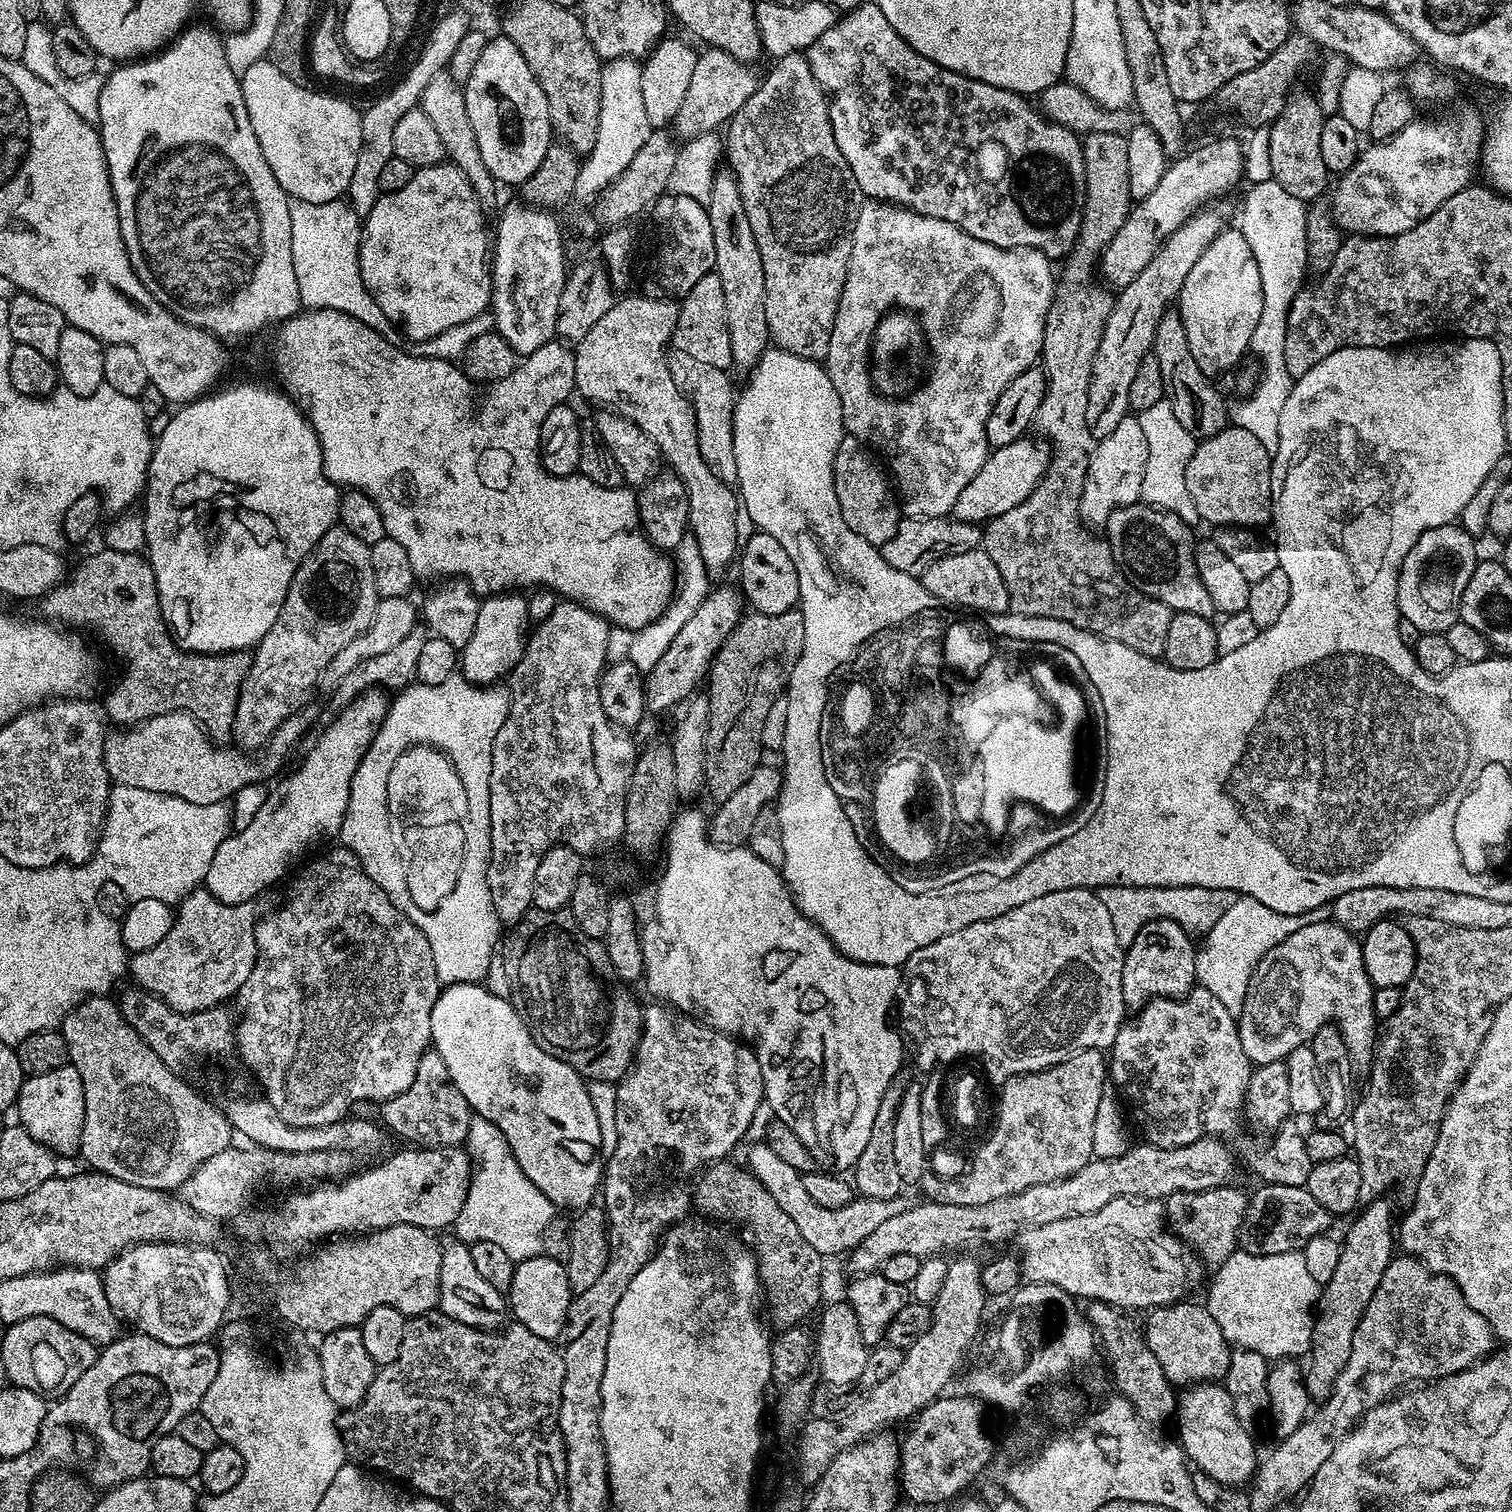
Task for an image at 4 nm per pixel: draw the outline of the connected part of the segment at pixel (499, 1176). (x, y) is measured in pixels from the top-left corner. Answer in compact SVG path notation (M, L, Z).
M473 1115L466 1144L475 1166L466 1201L463 1202L458 1218L452 1225L455 1237L469 1246L474 1242L496 1243L516 1263L541 1255L542 1234L553 1218L554 1205L526 1178L526 1174L522 1173L522 1168L518 1166L513 1151L510 1150L509 1142L498 1130L498 1126L494 1126L488 1119Z

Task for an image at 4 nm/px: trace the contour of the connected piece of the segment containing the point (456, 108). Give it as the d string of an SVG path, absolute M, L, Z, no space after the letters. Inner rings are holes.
M447 71L438 73L434 78L430 78L430 86L426 86L418 106L424 111L426 118L430 118L434 131L442 137L445 157L456 164L462 174L466 174L474 194L480 199L480 205L485 210L492 210L496 204L498 182L492 177L490 170L486 170L486 162L482 162L482 154L478 151L478 138L474 138L474 125L470 122L470 114L466 114L466 98L461 84L451 80Z

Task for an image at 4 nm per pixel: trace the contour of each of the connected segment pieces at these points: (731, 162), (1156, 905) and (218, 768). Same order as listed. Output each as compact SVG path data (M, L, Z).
M795 52L779 57L776 64L768 72L768 77L761 79L756 85L754 94L746 98L746 106L738 110L726 125L726 162L727 167L736 173L738 190L742 194L742 206L746 206L746 218L750 218L750 230L754 230L754 242L758 242L758 254L762 254L762 274L766 274L766 322L771 343L775 347L786 350L790 354L798 354L802 358L827 361L830 350L830 330L834 330L834 318L838 314L842 286L846 282L846 270L850 262L852 249L852 231L856 221L858 207L858 189L856 179L846 162L842 158L842 150L838 150L838 142L834 138L834 125L830 122L828 97L823 88L814 78L807 55Z
M1106 886L1099 889L1102 906L1110 910L1110 922L1114 922L1114 935L1120 947L1127 949L1130 942L1146 926L1155 920L1173 920L1193 938L1202 938L1230 910L1234 896L1226 890L1210 890L1206 886Z
M312 706L301 708L286 718L268 741L263 753L265 756L261 760L251 760L248 757L251 755L235 747L214 742L201 728L200 721L189 712L167 712L151 716L123 730L109 731L104 738L104 765L113 785L138 786L138 790L170 794L186 802L194 802L194 806L223 804L231 801L231 796L242 791L247 784L258 783L264 775L277 775L275 772L279 770L284 755L303 738L304 731L311 726L316 716L314 709Z

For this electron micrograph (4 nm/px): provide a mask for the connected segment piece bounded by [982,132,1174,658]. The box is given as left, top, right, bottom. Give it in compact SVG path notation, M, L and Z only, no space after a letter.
M1092 132L1083 137L1082 143L1084 145L1084 169L1086 170L1086 198L1084 199L1084 213L1082 214L1082 226L1080 233L1076 239L1076 243L1072 245L1072 251L1067 253L1066 259L1063 261L1064 273L1059 273L1058 283L1056 286L1056 294L1052 302L1052 308L1048 311L1048 321L1044 327L1044 346L1042 349L1042 367L1047 379L1048 385L1044 391L1042 398L1042 406L1038 406L1036 411L1036 419L1034 421L1034 428L1047 443L1050 445L1050 463L1046 474L1040 479L1040 485L1030 494L1030 498L1026 498L1026 502L1022 502L1018 506L1014 506L1014 510L1006 510L1006 514L1002 514L998 518L987 521L982 528L982 547L986 554L990 554L990 559L998 566L998 574L1002 574L1002 582L1006 582L1006 590L1008 591L1008 606L1015 615L1018 616L1041 616L1042 618L1054 618L1062 622L1070 622L1074 626L1078 626L1087 632L1093 632L1096 636L1105 636L1108 640L1114 642L1122 642L1126 646L1130 646L1130 650L1138 650L1138 654L1146 654L1147 656L1154 656L1157 658L1163 657L1164 647L1166 646L1166 629L1170 627L1170 622L1173 618L1173 611L1167 608L1162 602L1158 602L1154 598L1150 598L1146 594L1142 594L1120 571L1116 564L1116 559L1112 557L1112 548L1107 542L1107 539L1096 536L1091 536L1089 529L1086 527L1083 520L1080 518L1080 495L1082 494L1082 486L1086 482L1086 470L1090 466L1090 458L1093 450L1096 449L1097 437L1090 434L1090 430L1086 426L1086 402L1090 394L1090 378L1092 377L1092 367L1094 366L1094 358L1098 354L1098 346L1102 342L1102 330L1106 326L1106 322L1112 313L1112 305L1114 303L1114 296L1111 291L1103 283L1102 285L1096 281L1098 279L1098 265L1100 263L1100 256L1104 248L1114 238L1114 234L1118 234L1118 230L1122 230L1122 222L1126 222L1129 212L1132 211L1134 203L1132 195L1130 194L1130 173L1128 166L1128 158L1126 158L1126 146L1128 145L1127 136L1119 136L1116 133L1096 133Z

